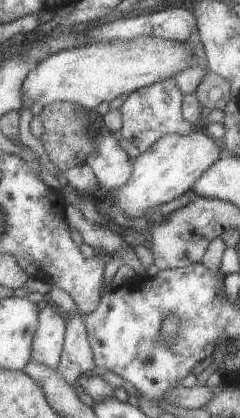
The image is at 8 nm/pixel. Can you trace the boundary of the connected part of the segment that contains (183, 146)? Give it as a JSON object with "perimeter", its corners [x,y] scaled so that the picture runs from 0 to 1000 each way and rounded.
{"perimeter":[[[846,306],[796,321],[696,321],[671,325],[621,359],[554,383],[546,426],[496,455],[467,457],[475,490],[529,517],[579,522],[613,502],[688,488],[796,455],[829,421],[917,380],[917,352],[888,328],[850,321]]]}

